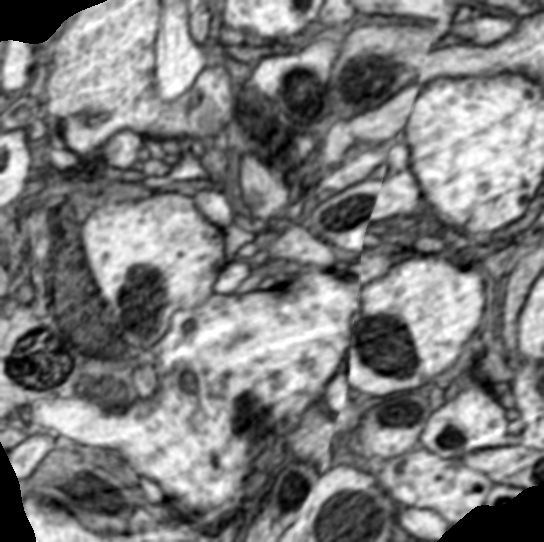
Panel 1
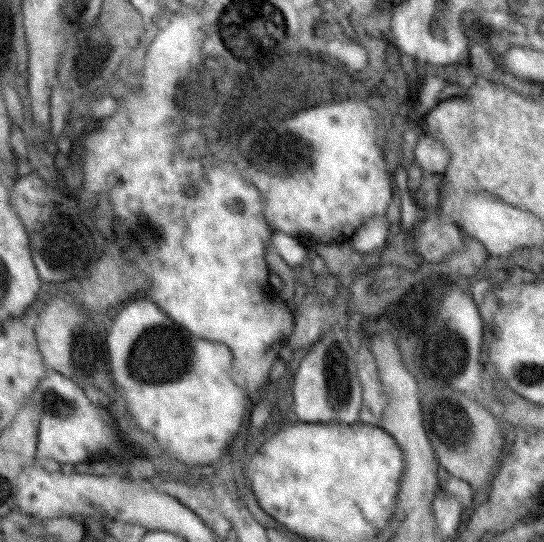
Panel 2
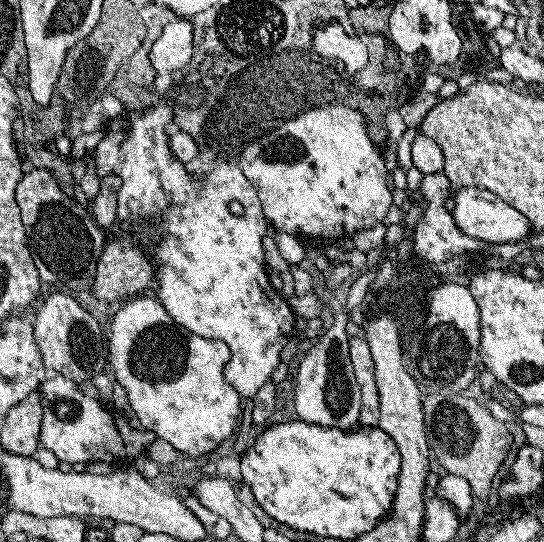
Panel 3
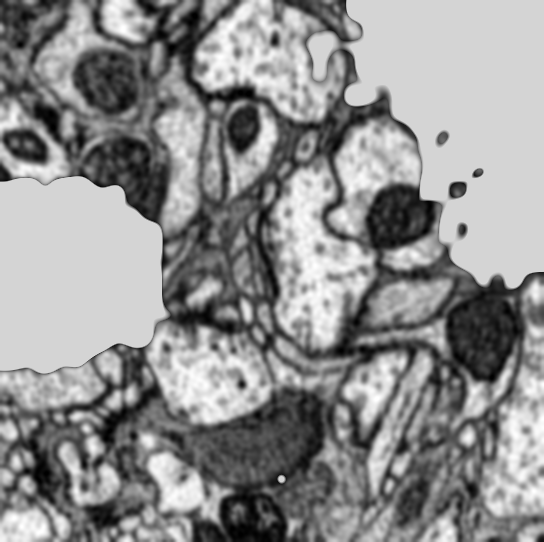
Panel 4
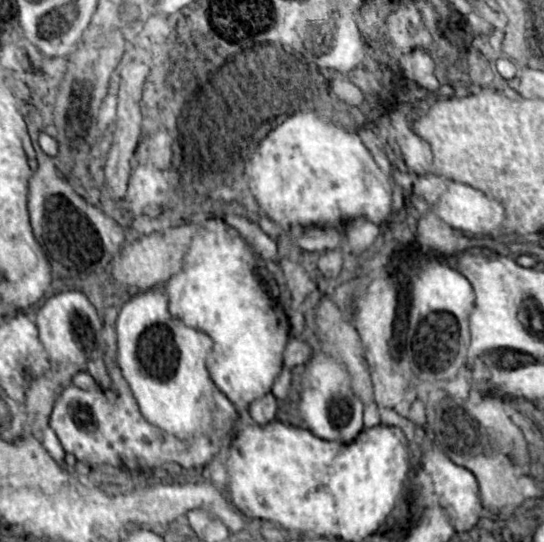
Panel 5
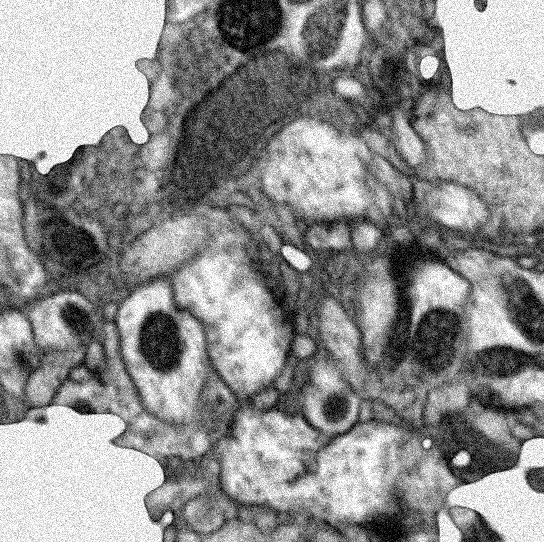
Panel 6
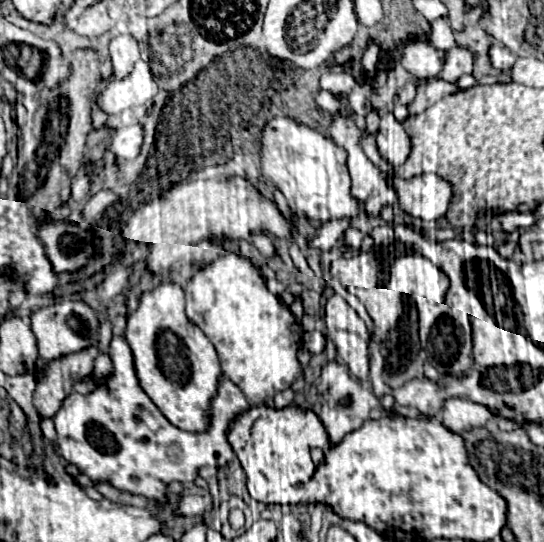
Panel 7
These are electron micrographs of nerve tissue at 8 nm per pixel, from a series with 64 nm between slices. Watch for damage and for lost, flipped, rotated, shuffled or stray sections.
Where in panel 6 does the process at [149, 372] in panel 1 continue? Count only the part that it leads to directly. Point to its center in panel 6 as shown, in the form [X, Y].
[155, 152]

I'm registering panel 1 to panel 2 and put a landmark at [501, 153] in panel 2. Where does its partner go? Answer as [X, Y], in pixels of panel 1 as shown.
[107, 80]

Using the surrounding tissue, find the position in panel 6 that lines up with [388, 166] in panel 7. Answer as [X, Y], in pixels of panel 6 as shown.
[401, 165]

